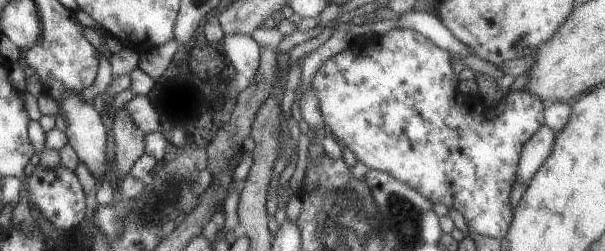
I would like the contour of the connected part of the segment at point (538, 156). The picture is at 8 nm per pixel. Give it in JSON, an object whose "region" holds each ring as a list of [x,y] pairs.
{"region":[[[541,125],[541,129],[537,129],[531,138],[522,146],[517,167],[515,167],[515,179],[513,183],[519,181],[527,185],[529,179],[535,175],[535,171],[541,167],[541,163],[549,156],[553,146],[555,133]]]}

